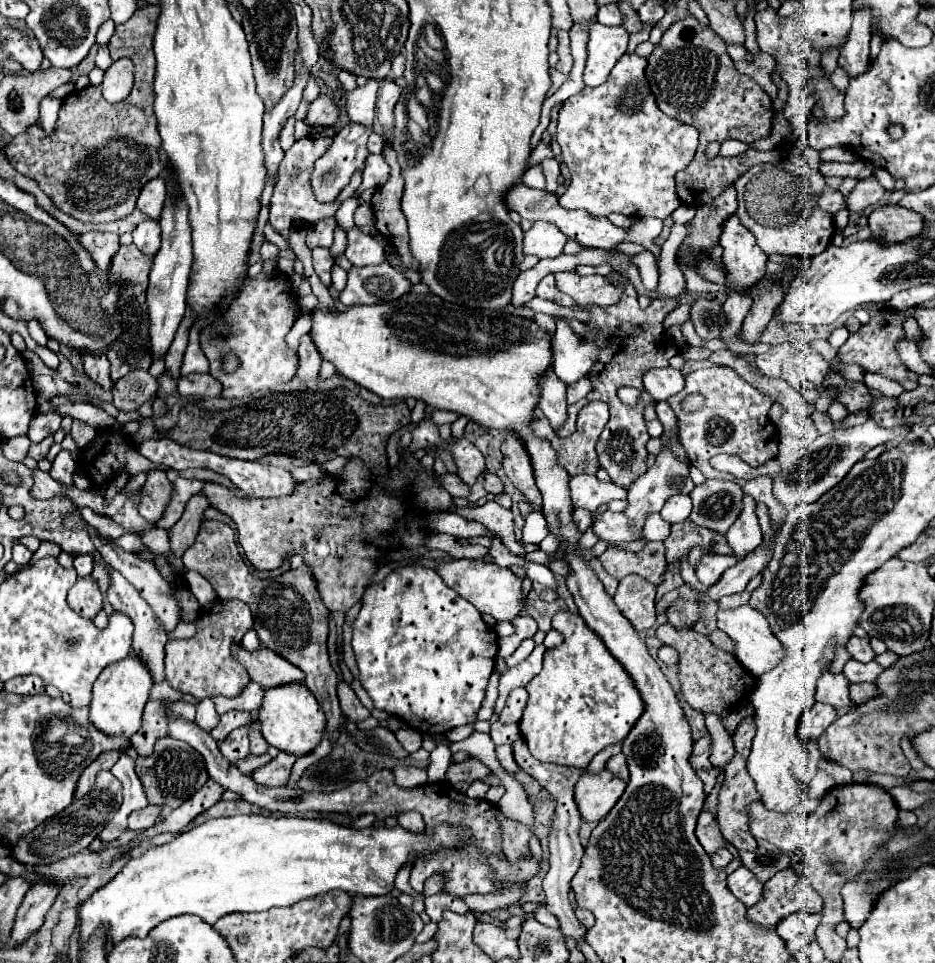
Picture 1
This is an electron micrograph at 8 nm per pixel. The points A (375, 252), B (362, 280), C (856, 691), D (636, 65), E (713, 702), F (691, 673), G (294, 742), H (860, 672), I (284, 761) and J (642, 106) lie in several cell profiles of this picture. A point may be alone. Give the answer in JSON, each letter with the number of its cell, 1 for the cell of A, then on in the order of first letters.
{"A":1,"B":2,"C":3,"D":4,"E":5,"F":5,"G":6,"H":7,"I":8,"J":4}

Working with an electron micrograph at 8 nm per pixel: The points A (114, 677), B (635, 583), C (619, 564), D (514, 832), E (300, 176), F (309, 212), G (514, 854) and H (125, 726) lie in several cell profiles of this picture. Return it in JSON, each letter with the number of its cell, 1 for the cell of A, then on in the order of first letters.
{"A":1,"B":2,"C":3,"D":4,"E":5,"F":5,"G":4,"H":1}

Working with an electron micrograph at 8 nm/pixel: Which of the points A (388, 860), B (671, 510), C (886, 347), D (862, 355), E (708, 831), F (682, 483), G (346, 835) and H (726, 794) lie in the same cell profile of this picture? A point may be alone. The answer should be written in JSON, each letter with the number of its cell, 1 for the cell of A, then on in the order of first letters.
{"A":1,"B":2,"C":3,"D":3,"E":4,"F":5,"G":1,"H":6}

